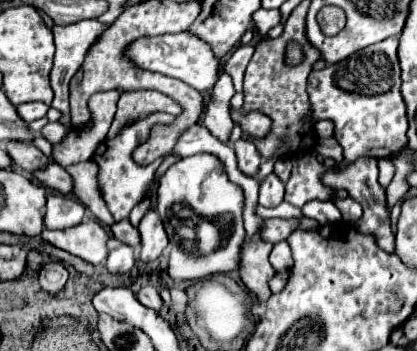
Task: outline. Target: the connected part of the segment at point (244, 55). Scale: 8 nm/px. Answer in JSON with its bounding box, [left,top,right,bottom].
[223,44,253,92]

